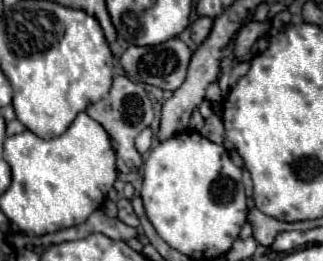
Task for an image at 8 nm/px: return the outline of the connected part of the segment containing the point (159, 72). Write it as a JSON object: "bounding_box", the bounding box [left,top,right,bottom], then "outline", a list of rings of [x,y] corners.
{"bounding_box":[120,37,192,89],"outline":[[[178,37],[152,47],[130,45],[120,57],[122,69],[136,81],[160,89],[178,89],[186,79],[192,51]]]}

